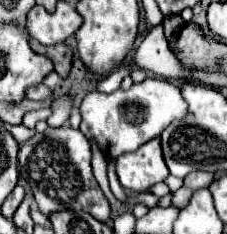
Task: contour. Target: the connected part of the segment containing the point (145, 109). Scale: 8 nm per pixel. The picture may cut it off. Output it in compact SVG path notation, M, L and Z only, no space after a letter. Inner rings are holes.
M145 78L129 90L115 90L111 94L89 92L81 102L81 132L87 138L93 138L101 152L109 154L109 160L115 160L159 136L173 120L181 120L185 114L187 102L183 100L179 86L169 80Z

